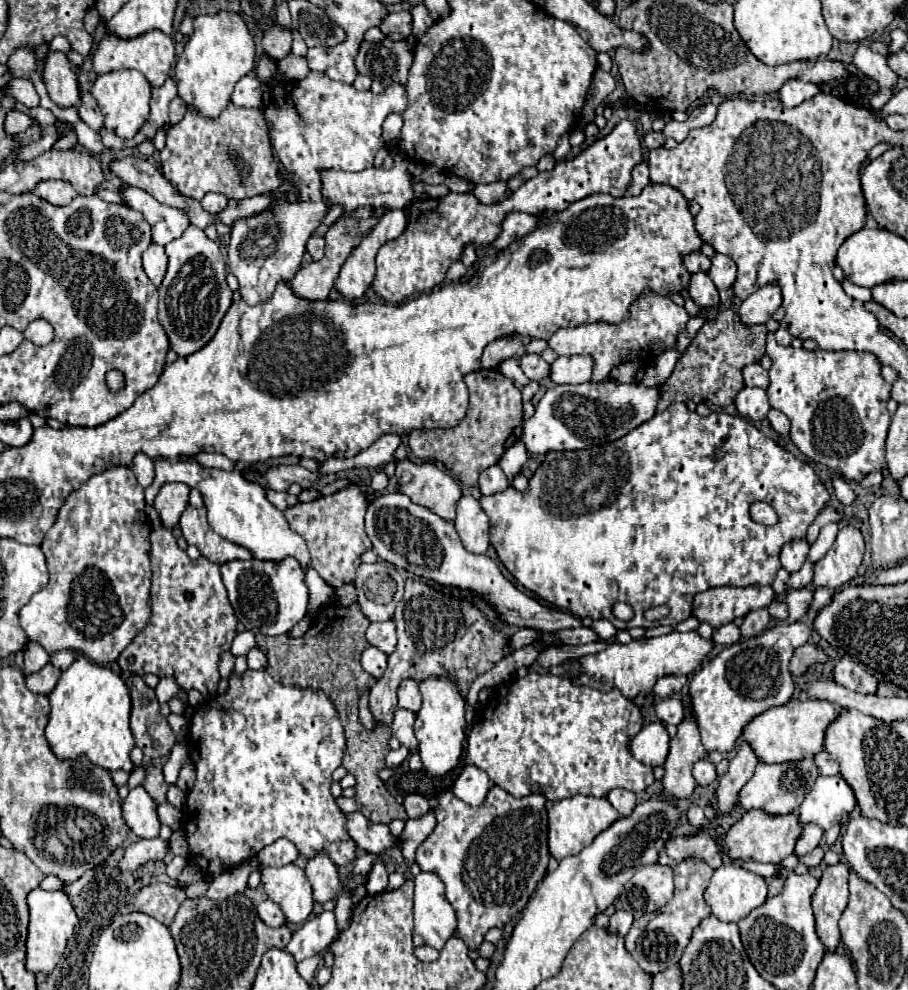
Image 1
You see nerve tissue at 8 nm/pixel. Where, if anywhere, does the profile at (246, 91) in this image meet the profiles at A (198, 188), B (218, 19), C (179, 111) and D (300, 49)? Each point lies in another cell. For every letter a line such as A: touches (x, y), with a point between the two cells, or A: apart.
A: touches (244, 107)
B: touches (235, 85)
C: apart
D: apart

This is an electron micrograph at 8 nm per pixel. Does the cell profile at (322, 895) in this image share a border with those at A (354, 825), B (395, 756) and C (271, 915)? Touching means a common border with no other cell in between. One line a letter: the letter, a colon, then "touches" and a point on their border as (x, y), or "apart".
A: apart
B: apart
C: apart

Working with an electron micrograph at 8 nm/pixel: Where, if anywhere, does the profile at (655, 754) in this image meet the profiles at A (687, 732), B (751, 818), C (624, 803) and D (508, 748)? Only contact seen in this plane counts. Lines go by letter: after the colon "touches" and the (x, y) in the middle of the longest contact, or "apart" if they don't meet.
A: touches (668, 751)
B: apart
C: apart
D: touches (632, 754)

